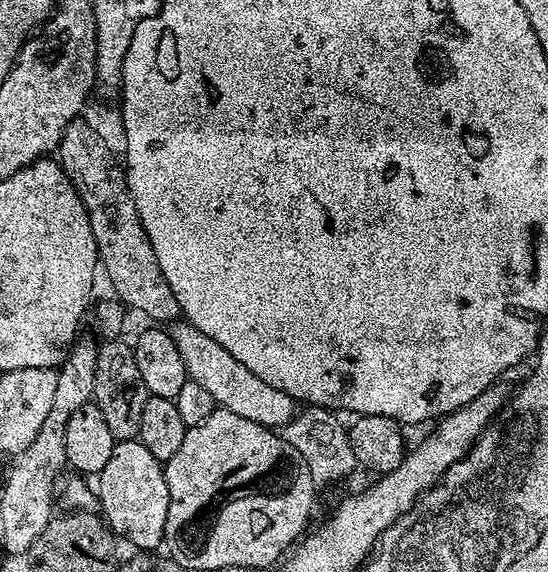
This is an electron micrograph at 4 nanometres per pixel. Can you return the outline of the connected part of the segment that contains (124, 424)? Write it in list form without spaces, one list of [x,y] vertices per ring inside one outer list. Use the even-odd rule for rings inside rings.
[[[123,339],[104,340],[99,345],[97,371],[95,372],[95,396],[93,404],[105,415],[105,424],[113,431],[116,441],[133,441],[139,436],[141,411],[148,399],[145,379],[137,368],[135,350]]]

